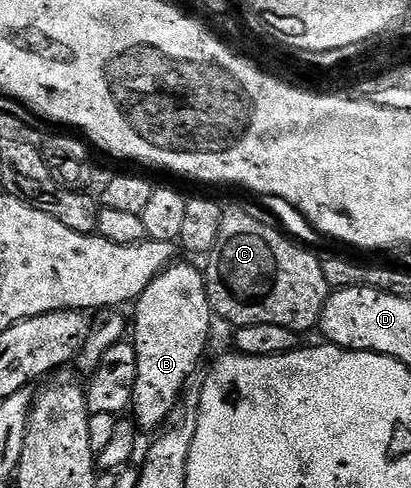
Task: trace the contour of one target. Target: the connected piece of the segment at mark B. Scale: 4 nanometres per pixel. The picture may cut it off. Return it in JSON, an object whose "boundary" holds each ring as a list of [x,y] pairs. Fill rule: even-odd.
{"boundary":[[[183,260],[167,266],[167,268],[165,268],[164,271],[148,285],[146,292],[142,292],[142,296],[136,299],[134,309],[136,309],[136,338],[134,337],[134,345],[136,347],[136,355],[138,356],[138,380],[134,384],[134,396],[132,397],[130,414],[141,431],[154,430],[153,432],[156,432],[168,422],[171,415],[175,412],[175,408],[180,402],[184,387],[187,382],[191,380],[192,376],[197,373],[198,368],[196,368],[196,365],[199,364],[200,357],[203,356],[204,349],[208,346],[208,333],[212,330],[214,315],[212,312],[212,305],[208,299],[208,289],[204,283],[204,274],[202,273],[201,267],[199,270],[198,267],[191,266],[190,263],[183,262]]]}

